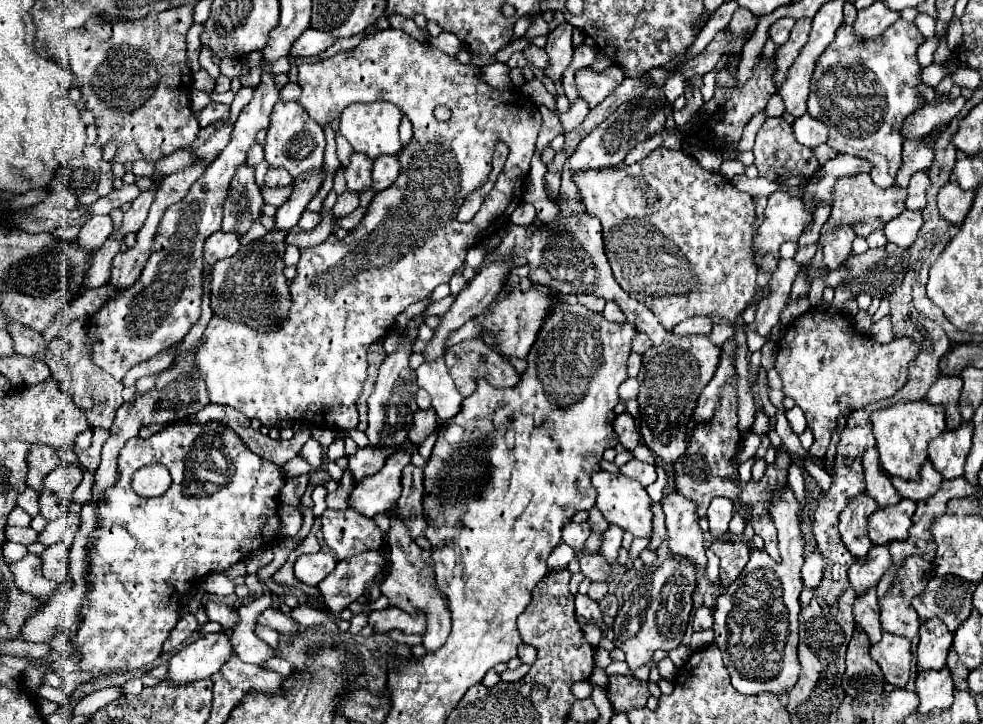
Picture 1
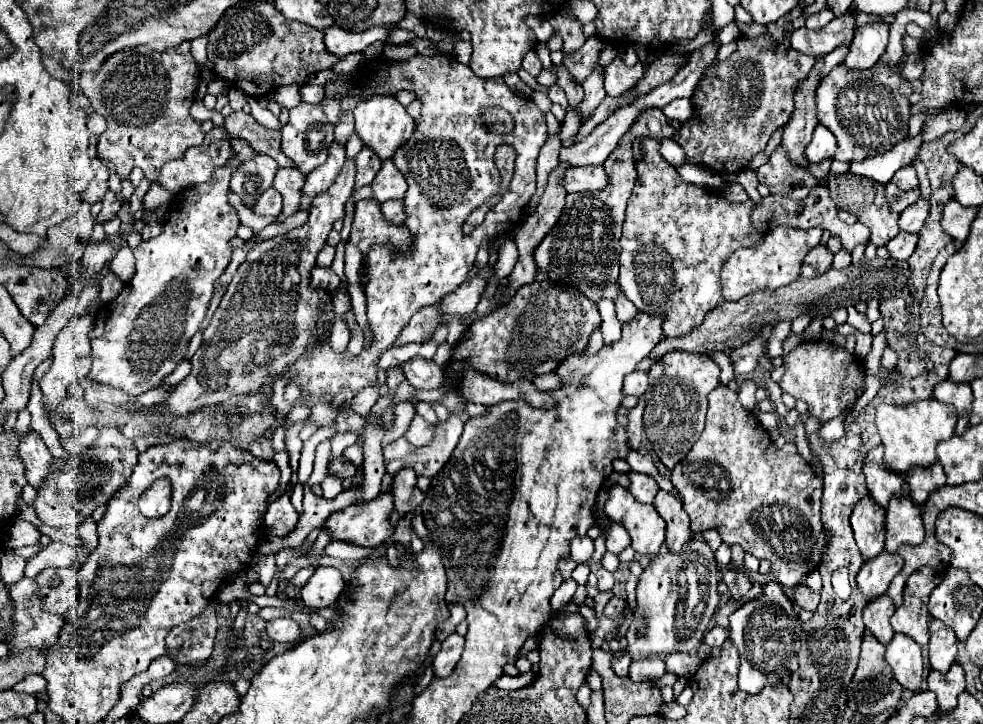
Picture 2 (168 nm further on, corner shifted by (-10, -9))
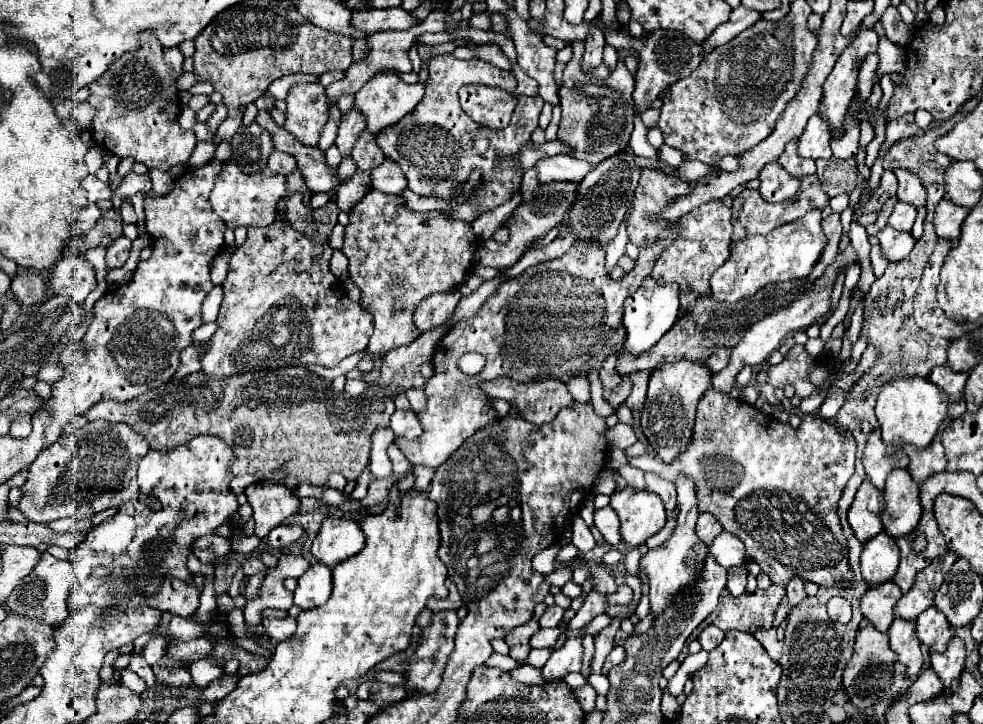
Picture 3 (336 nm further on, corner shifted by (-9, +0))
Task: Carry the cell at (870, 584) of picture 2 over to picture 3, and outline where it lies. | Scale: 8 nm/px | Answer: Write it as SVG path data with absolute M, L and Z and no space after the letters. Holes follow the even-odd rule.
M881 532L873 540L865 542L861 552L863 580L875 588L889 582L899 566L899 548L891 536Z

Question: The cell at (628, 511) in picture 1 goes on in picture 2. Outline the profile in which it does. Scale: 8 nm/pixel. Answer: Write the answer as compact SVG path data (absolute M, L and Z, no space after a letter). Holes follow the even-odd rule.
M614 485L610 489L608 501L604 505L606 515L624 525L632 537L632 547L642 555L658 555L664 543L664 519L656 515L652 505L644 505L636 501L628 489Z

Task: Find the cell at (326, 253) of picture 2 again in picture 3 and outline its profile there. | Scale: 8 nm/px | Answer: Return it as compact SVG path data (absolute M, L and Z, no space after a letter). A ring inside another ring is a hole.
M333 250L330 269L338 281L344 282L348 279L348 259L341 250Z

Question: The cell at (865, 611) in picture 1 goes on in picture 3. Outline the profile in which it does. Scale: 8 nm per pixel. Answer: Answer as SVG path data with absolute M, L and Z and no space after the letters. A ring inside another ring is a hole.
M885 582L877 588L869 588L861 598L863 616L879 628L879 632L887 632L893 622L893 606L901 598L901 590L893 582Z

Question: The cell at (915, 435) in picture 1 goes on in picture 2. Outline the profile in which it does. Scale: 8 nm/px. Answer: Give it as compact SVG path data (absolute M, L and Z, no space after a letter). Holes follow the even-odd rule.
M936 399L912 401L906 405L880 403L876 409L876 429L884 445L884 463L896 473L906 473L910 467L928 467L936 461L936 445L954 435L956 409Z

